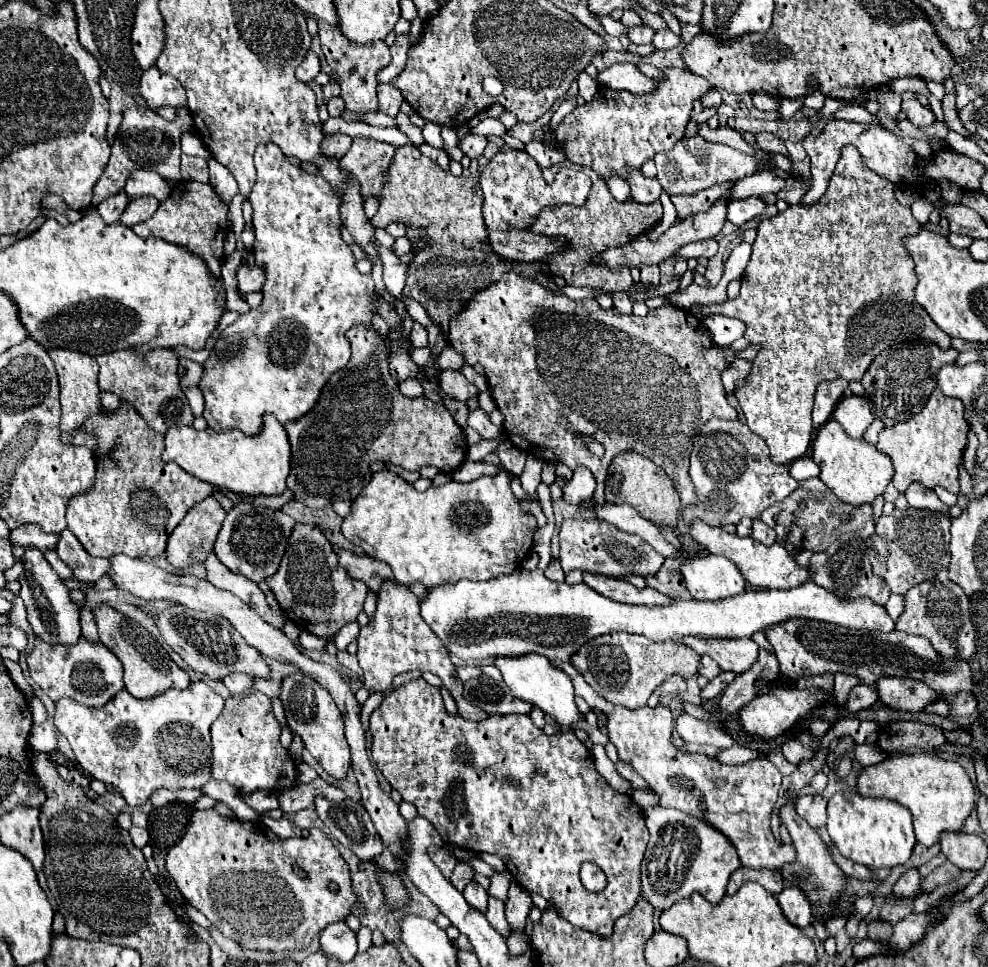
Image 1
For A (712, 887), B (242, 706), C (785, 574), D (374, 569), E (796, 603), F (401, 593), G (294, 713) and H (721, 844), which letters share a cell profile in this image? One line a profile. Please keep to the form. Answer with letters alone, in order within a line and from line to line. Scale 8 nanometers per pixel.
A H
B
C
D
E
F
G

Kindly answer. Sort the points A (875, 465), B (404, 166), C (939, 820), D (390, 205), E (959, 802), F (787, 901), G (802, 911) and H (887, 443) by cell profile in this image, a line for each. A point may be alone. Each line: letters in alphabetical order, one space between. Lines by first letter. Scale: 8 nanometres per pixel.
A
B D
C E
F G
H

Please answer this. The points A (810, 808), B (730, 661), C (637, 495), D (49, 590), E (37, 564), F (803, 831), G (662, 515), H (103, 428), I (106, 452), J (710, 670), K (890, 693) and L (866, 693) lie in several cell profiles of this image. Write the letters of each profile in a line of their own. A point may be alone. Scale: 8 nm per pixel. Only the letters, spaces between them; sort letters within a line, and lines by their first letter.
A
B
C G
D E
F
H I
J
K
L

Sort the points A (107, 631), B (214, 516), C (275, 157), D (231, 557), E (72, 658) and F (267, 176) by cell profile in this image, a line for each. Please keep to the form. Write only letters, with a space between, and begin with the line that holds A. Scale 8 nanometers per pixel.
A
B
C F
D
E

